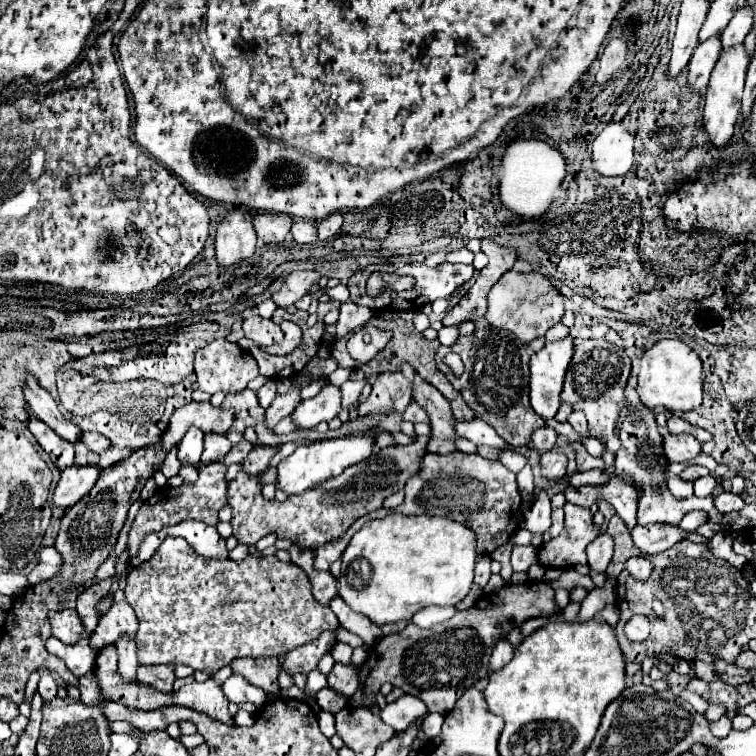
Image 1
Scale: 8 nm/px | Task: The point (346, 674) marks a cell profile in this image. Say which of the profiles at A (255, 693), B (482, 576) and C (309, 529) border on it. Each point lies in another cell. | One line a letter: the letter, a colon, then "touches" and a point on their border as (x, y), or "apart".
A: apart
B: apart
C: apart

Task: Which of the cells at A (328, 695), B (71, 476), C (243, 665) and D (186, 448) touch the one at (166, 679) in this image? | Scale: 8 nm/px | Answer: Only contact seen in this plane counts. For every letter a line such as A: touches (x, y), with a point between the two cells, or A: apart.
A: apart
B: apart
C: apart
D: apart

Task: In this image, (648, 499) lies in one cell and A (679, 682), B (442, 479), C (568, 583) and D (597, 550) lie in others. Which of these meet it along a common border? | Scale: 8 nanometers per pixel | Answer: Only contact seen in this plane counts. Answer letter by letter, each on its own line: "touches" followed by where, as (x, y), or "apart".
A: apart
B: apart
C: apart
D: apart

